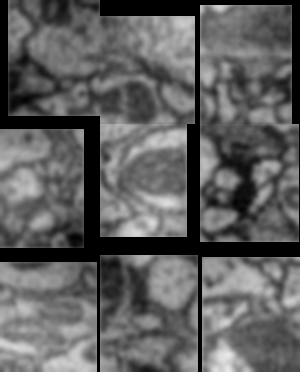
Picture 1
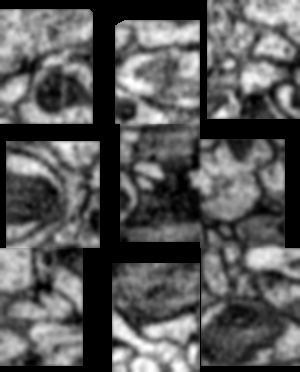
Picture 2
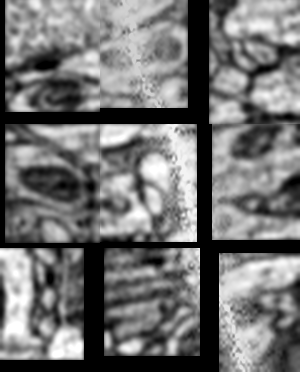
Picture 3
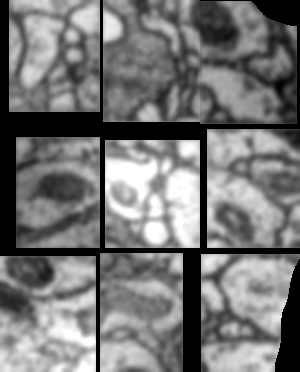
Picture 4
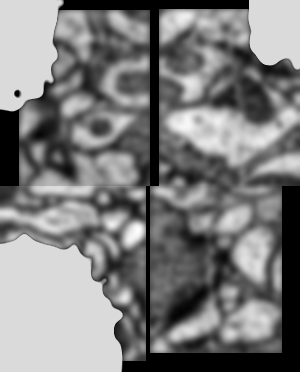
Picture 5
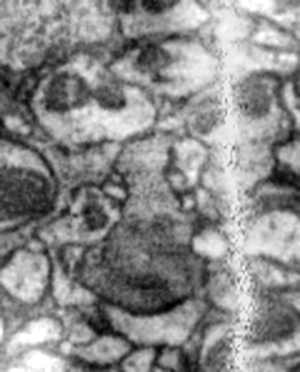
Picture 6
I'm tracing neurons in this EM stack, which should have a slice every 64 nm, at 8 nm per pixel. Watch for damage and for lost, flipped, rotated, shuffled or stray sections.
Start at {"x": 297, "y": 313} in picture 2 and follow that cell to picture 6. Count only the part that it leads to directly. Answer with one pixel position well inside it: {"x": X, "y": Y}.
{"x": 272, "y": 277}

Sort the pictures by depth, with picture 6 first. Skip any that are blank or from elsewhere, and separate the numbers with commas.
6, 2, 1, 5, 3, 4

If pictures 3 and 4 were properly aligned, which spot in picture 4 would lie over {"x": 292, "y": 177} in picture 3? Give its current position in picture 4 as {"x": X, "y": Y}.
{"x": 276, "y": 194}

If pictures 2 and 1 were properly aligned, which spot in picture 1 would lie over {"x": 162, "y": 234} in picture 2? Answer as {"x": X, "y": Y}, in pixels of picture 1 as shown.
{"x": 255, "y": 233}

